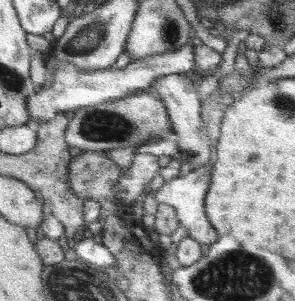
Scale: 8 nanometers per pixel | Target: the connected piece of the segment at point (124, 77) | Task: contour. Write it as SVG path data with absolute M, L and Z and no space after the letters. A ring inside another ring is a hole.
M190 42L179 50L166 53L155 53L143 57L137 61L130 62L123 69L99 69L85 70L65 61L61 63L61 68L57 77L51 86L39 87L37 94L29 96L28 108L33 115L33 122L49 121L57 113L74 111L81 107L90 107L93 105L106 103L113 99L120 99L129 94L147 90L155 79L168 74L175 73L195 73L195 55L193 55L194 45Z

